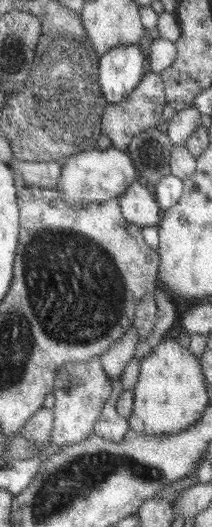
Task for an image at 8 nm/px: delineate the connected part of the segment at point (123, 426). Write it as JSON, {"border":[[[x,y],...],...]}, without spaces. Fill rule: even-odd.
{"border":[[[114,379],[113,382],[116,383],[115,392],[108,400],[107,407],[104,408],[98,423],[95,425],[94,433],[108,439],[108,441],[121,441],[126,438],[130,425],[128,418],[120,416],[120,413],[117,412],[117,402],[125,389],[121,386],[119,379]]]}

